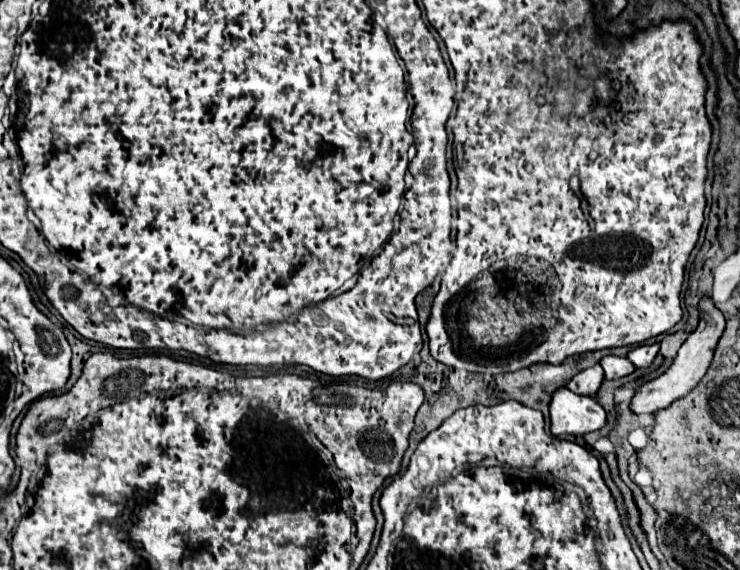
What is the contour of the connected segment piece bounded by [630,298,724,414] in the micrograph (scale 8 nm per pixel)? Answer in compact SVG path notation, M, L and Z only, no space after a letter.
M702 298L698 328L686 338L686 342L678 350L674 362L670 364L670 368L664 374L660 374L658 378L654 378L654 380L650 380L650 382L646 382L646 384L640 386L640 390L634 394L634 398L630 402L630 410L634 414L642 414L642 412L654 414L660 408L666 408L668 404L672 404L676 398L686 396L700 382L700 378L706 374L706 370L708 370L708 366L712 362L712 354L714 354L716 342L720 340L722 332L724 332L724 316L714 306L712 298Z

